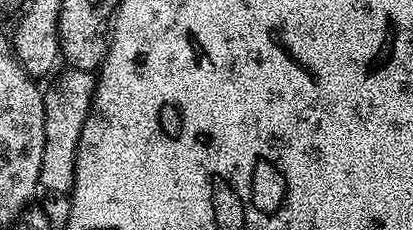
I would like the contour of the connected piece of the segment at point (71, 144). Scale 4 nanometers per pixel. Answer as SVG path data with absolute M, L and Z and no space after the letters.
M78 69L64 70L64 74L44 94L44 149L40 168L40 186L55 192L68 194L73 187L74 159L77 157L79 135L93 104L97 86L94 72Z

